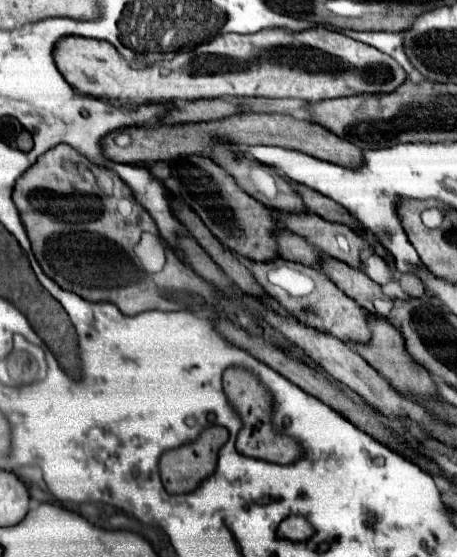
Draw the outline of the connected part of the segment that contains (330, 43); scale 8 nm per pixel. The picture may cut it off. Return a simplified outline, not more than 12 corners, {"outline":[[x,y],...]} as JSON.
{"outline":[[327,28],[217,34],[131,68],[69,36],[81,94],[145,102],[391,94],[391,56]]}

